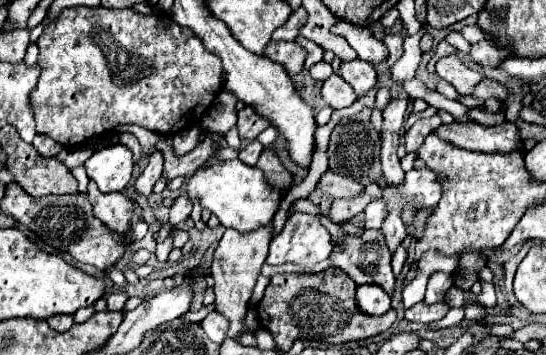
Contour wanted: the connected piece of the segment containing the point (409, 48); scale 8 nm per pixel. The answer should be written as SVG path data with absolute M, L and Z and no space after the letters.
M420 30L418 34L404 38L404 54L402 54L402 58L390 68L390 72L392 72L392 84L402 86L404 82L408 82L408 80L414 78L414 72L416 72L416 68L418 68L420 56L422 56L418 42L420 42L420 38L422 38L424 32L426 32L426 30Z

